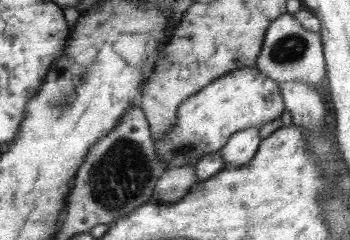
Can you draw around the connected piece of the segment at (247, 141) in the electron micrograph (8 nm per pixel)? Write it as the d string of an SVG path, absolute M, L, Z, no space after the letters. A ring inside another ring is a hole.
M247 127L247 129L231 135L228 142L217 152L224 164L239 167L239 165L245 165L251 161L251 158L256 154L260 141L259 127Z

